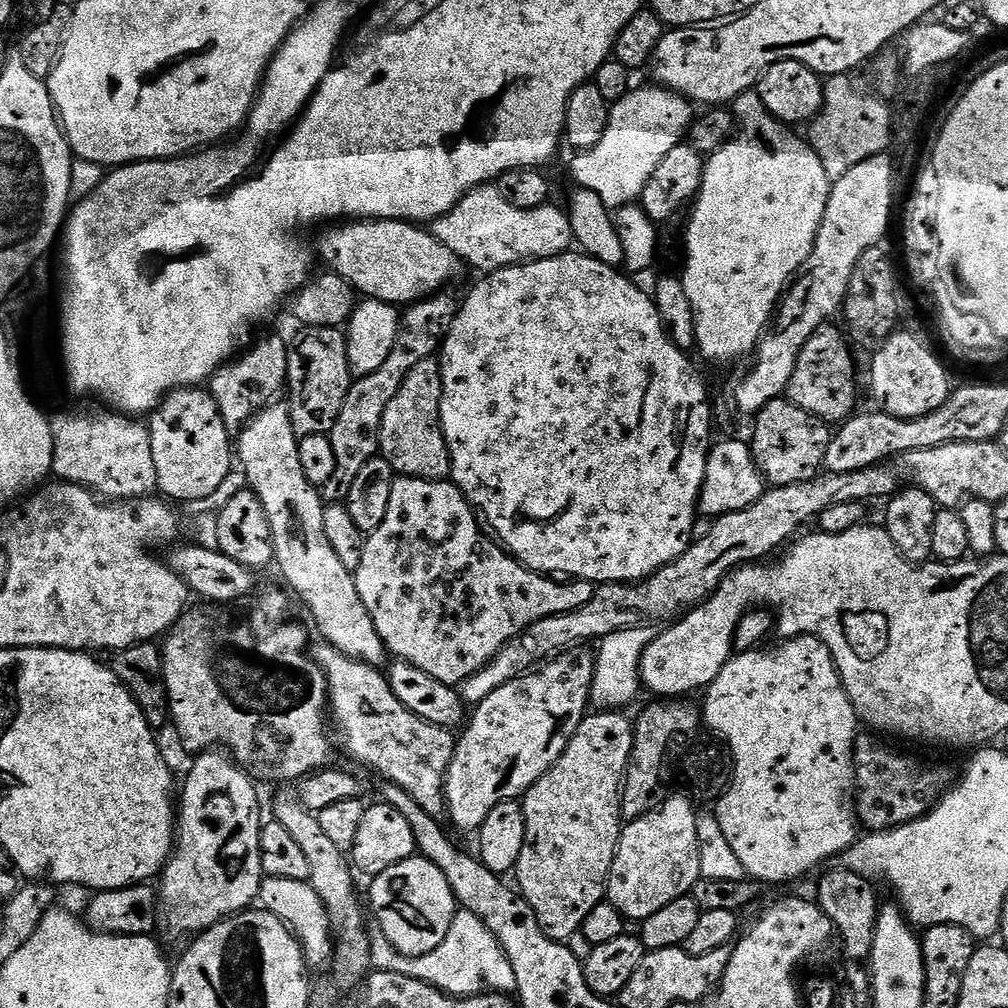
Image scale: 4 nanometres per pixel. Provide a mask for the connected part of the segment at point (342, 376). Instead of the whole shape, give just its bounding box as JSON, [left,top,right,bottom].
[286,327,354,437]

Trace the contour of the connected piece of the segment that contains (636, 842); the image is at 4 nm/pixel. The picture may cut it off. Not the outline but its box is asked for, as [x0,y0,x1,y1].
[607,794,702,921]

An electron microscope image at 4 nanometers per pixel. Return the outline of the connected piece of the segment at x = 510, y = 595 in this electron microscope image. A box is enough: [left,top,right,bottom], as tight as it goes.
[354,476,597,686]

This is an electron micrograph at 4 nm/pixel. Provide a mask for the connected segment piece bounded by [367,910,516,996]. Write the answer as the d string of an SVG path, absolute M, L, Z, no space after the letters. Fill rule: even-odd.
M457 911L454 922L450 922L450 930L446 938L442 938L438 950L430 950L430 954L410 956L400 952L395 943L388 939L388 933L379 923L367 925L372 968L377 972L390 971L406 974L406 978L418 978L449 996L481 996L483 992L515 993L516 979L514 970L510 970L510 962L500 949L500 944L486 930L486 926L474 914Z

